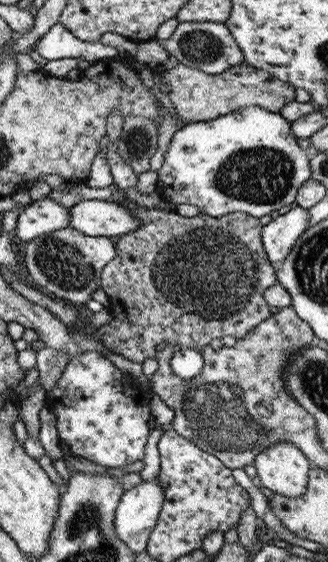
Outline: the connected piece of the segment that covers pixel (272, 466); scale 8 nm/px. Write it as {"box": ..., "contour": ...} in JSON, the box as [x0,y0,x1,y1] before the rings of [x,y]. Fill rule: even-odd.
{"box":[254,442,311,499],"contour":[[[280,442],[254,459],[263,486],[289,499],[297,499],[307,491],[311,468],[309,459],[291,443]]]}

